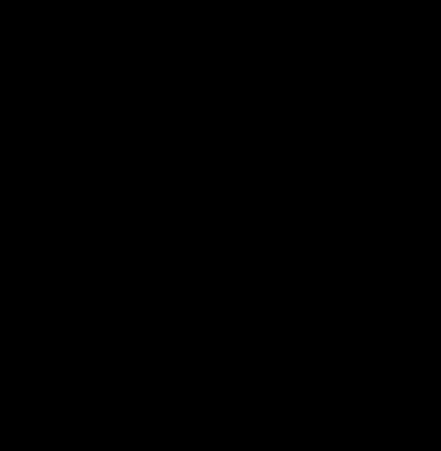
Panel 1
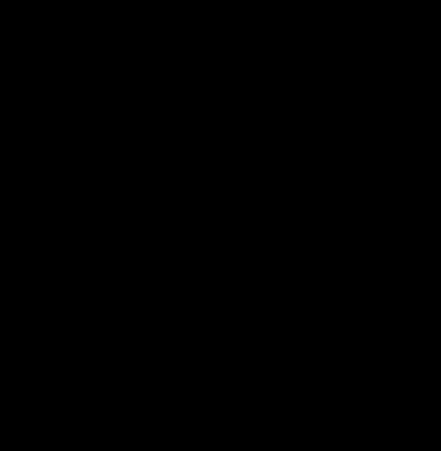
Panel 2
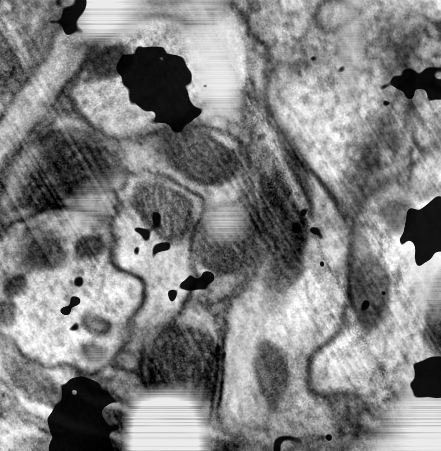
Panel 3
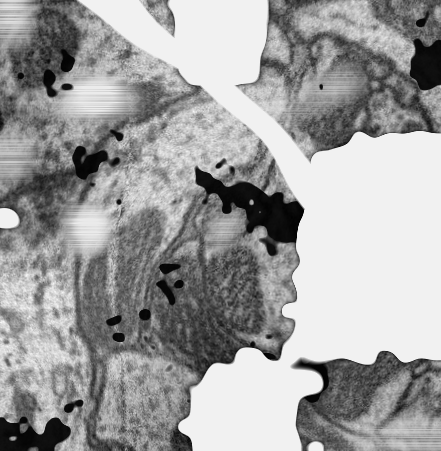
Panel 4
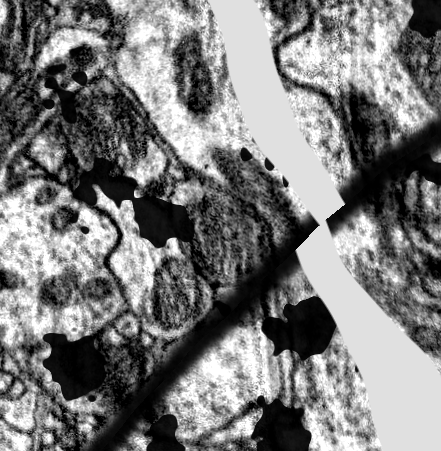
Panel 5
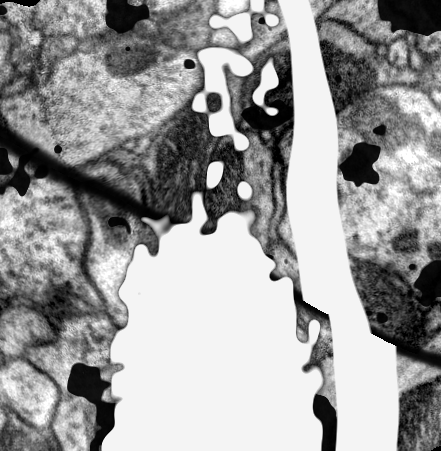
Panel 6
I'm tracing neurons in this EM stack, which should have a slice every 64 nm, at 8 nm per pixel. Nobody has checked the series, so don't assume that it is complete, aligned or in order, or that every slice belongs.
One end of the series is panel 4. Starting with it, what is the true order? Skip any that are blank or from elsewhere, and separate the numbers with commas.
4, 6, 3, 5

